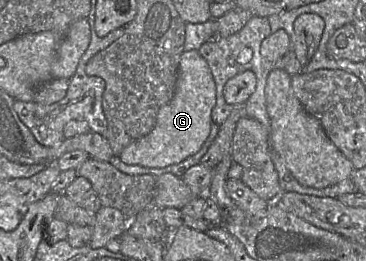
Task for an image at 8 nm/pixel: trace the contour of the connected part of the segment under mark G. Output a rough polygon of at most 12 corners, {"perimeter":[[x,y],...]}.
{"perimeter":[[184,51],[173,98],[151,132],[123,149],[128,165],[164,168],[209,136],[216,84]]}

